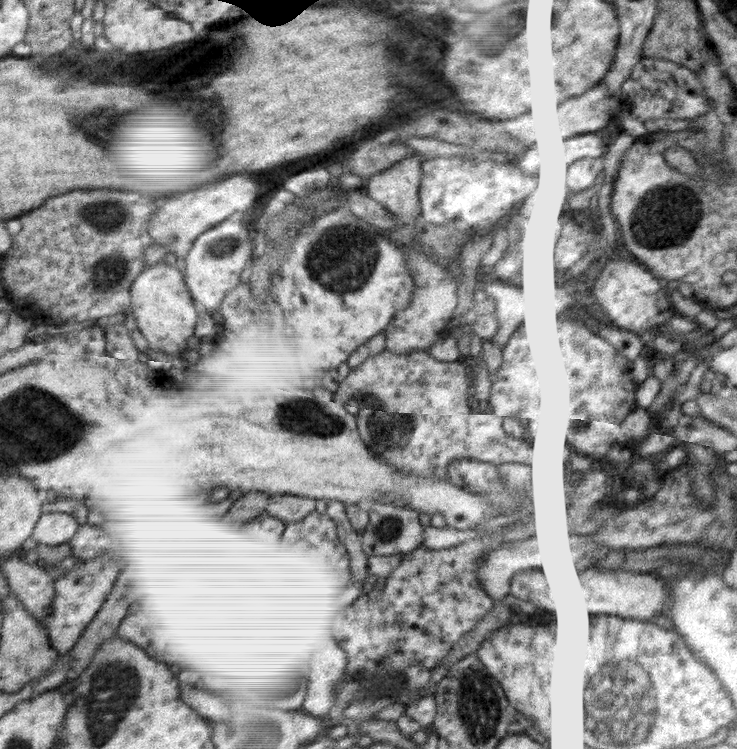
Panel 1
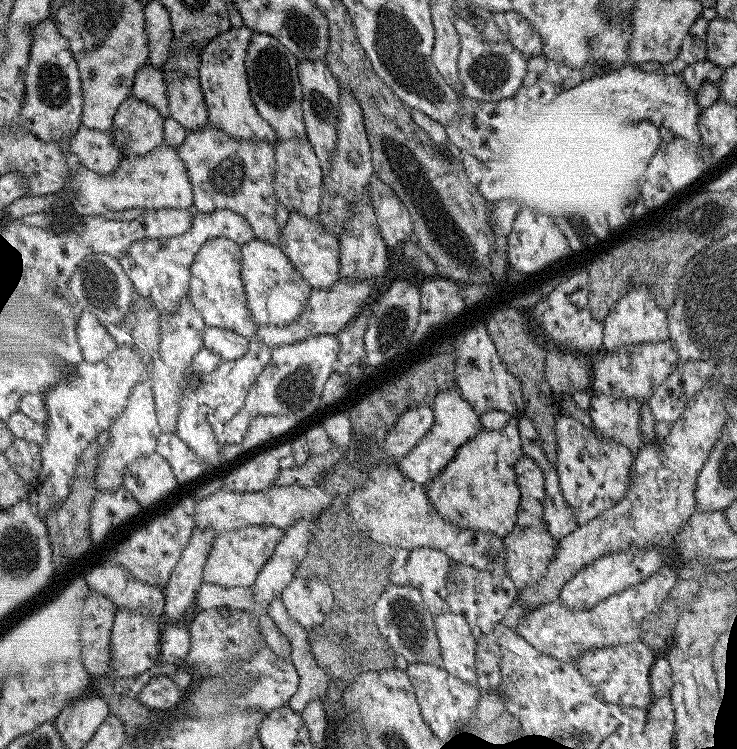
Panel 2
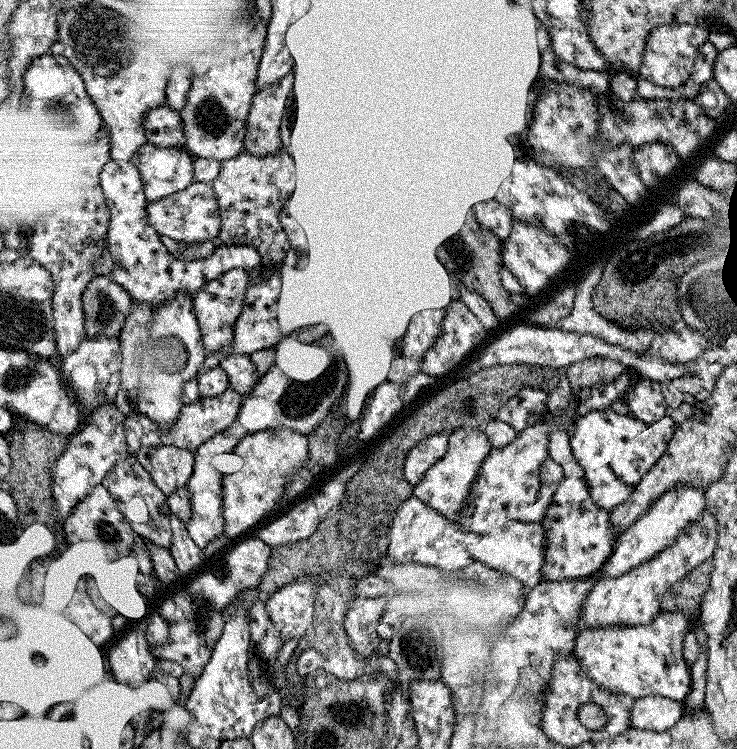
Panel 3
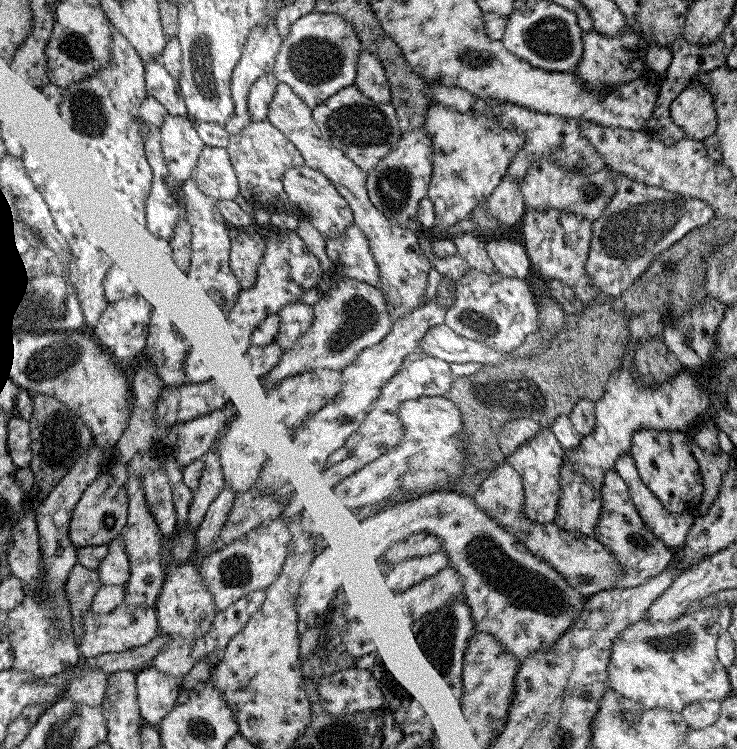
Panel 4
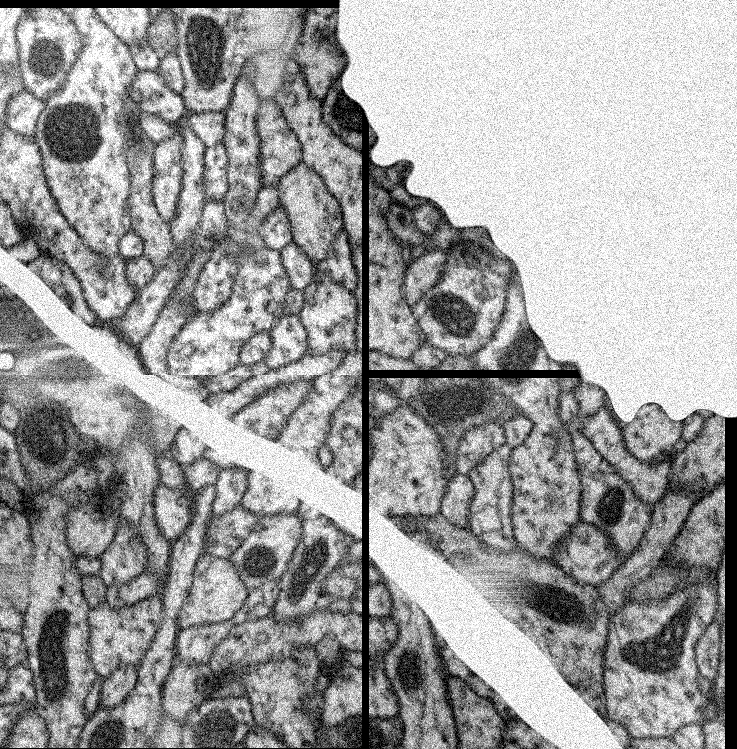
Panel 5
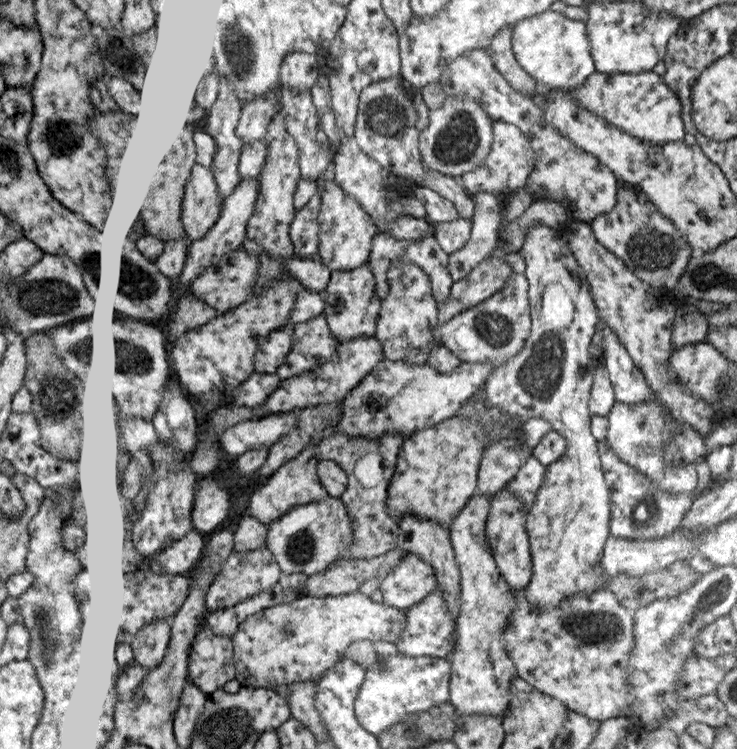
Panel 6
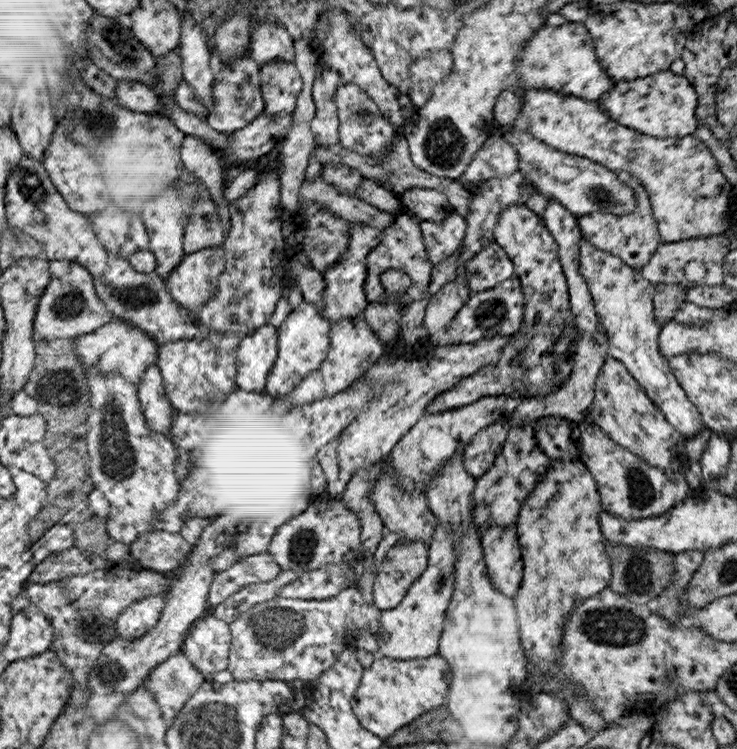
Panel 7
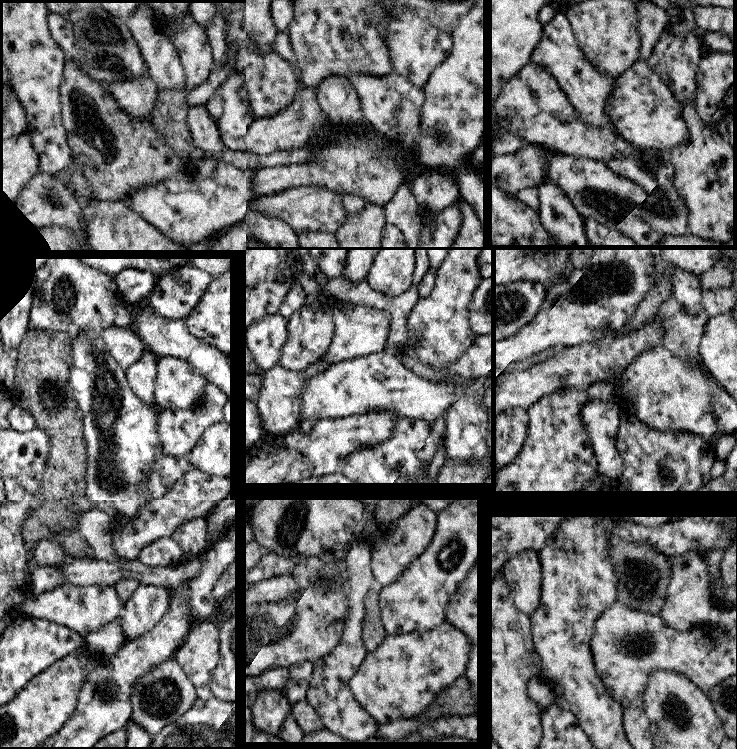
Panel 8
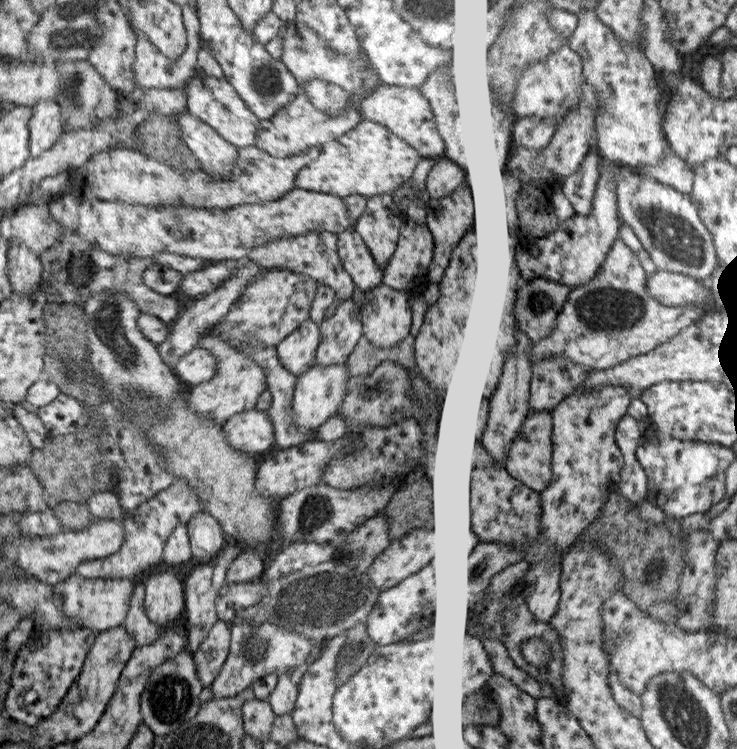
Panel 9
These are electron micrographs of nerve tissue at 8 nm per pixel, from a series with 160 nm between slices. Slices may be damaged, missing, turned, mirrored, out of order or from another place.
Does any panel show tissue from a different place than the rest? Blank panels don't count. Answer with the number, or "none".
1

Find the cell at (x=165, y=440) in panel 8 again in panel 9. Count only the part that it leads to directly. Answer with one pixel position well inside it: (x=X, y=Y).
(x=238, y=387)

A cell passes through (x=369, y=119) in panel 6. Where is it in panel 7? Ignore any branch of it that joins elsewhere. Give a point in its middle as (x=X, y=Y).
(x=363, y=130)

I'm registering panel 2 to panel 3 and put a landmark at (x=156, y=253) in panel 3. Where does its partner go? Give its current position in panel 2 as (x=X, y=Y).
(x=152, y=226)

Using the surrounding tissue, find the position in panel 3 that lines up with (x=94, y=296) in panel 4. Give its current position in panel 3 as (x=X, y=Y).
(x=83, y=313)

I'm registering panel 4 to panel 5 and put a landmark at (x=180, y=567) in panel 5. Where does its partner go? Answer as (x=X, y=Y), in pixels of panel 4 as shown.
(x=176, y=564)

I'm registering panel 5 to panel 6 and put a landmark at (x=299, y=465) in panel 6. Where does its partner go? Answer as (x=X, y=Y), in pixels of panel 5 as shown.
(x=295, y=443)

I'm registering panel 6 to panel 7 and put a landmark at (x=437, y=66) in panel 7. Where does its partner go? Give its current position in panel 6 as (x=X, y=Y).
(x=460, y=51)

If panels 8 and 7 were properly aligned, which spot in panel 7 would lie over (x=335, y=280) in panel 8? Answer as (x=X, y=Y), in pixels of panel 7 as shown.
(x=337, y=283)

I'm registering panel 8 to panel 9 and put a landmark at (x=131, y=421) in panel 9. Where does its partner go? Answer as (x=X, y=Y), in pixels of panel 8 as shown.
(x=114, y=448)

